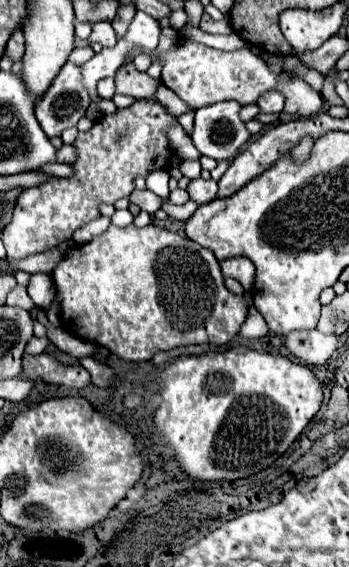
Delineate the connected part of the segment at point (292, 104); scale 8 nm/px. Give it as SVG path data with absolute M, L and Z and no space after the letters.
M290 79L288 83L278 87L286 97L286 113L298 115L298 117L312 117L312 113L318 113L322 107L322 97L316 93L306 81L302 79Z

